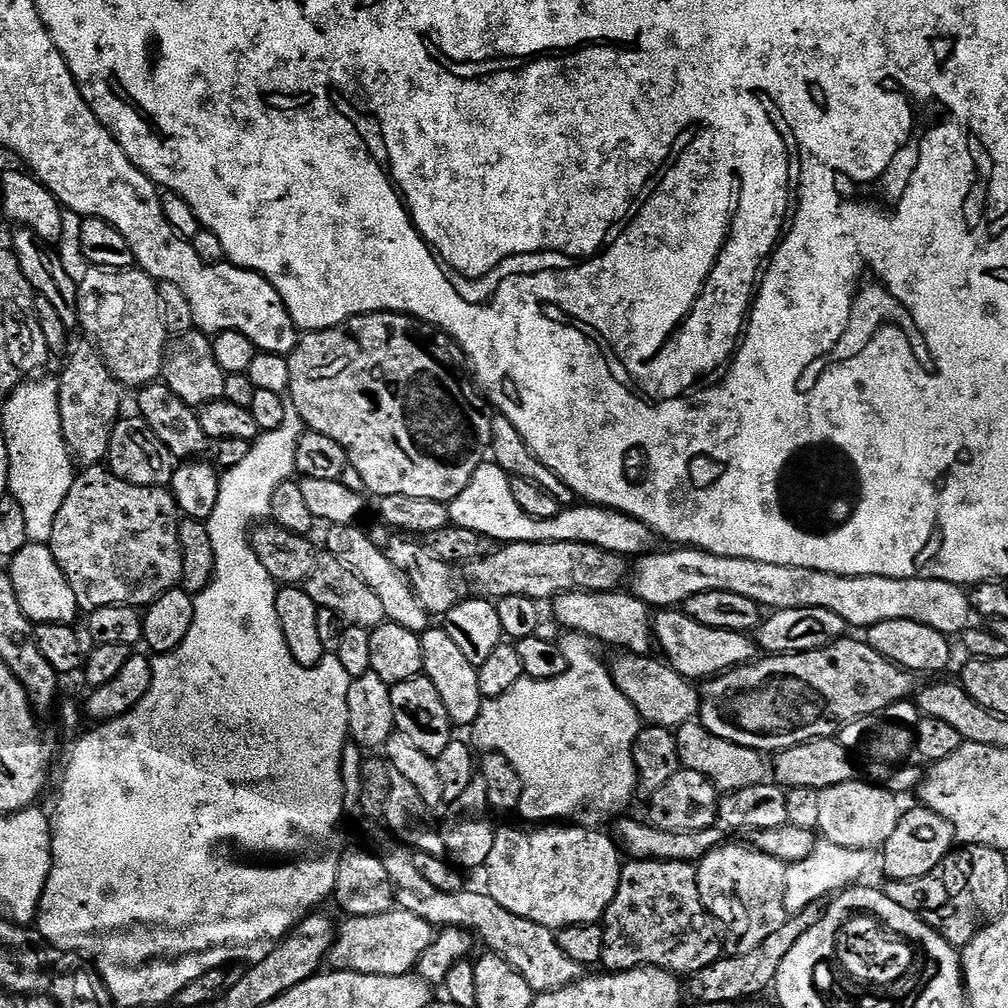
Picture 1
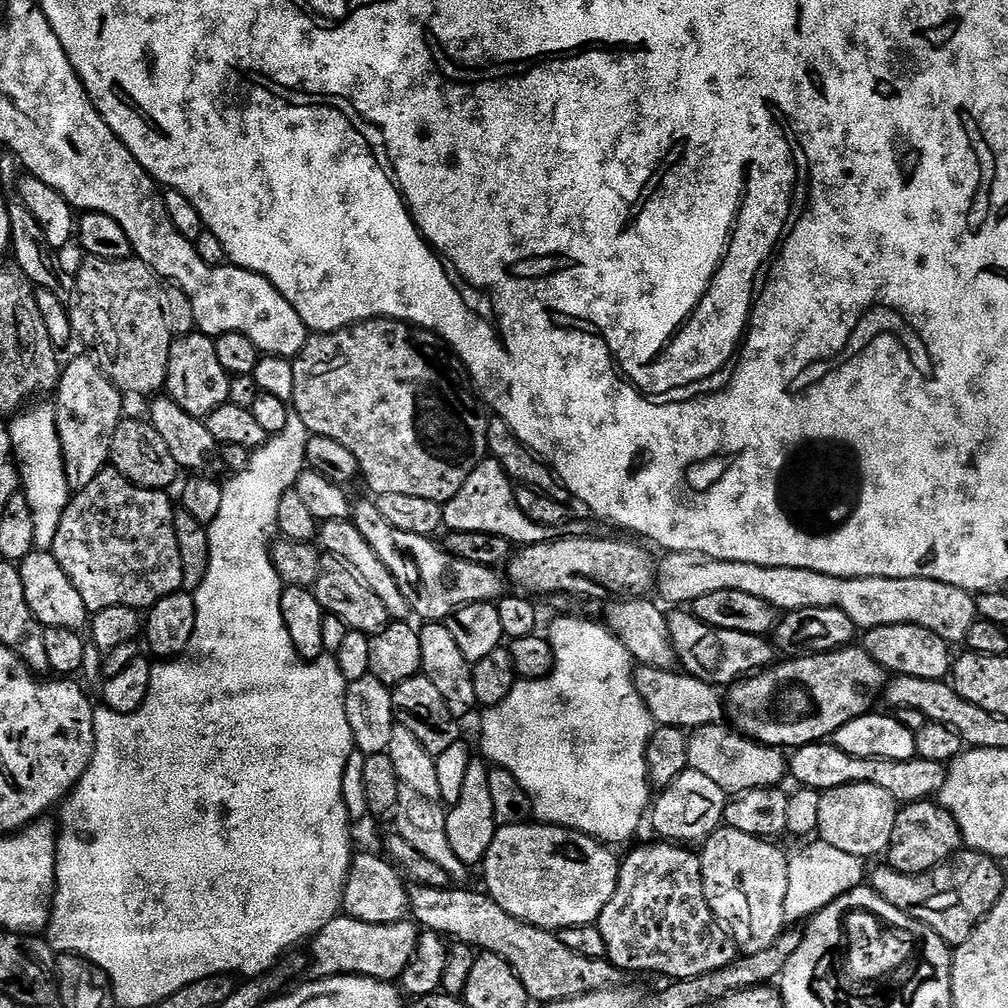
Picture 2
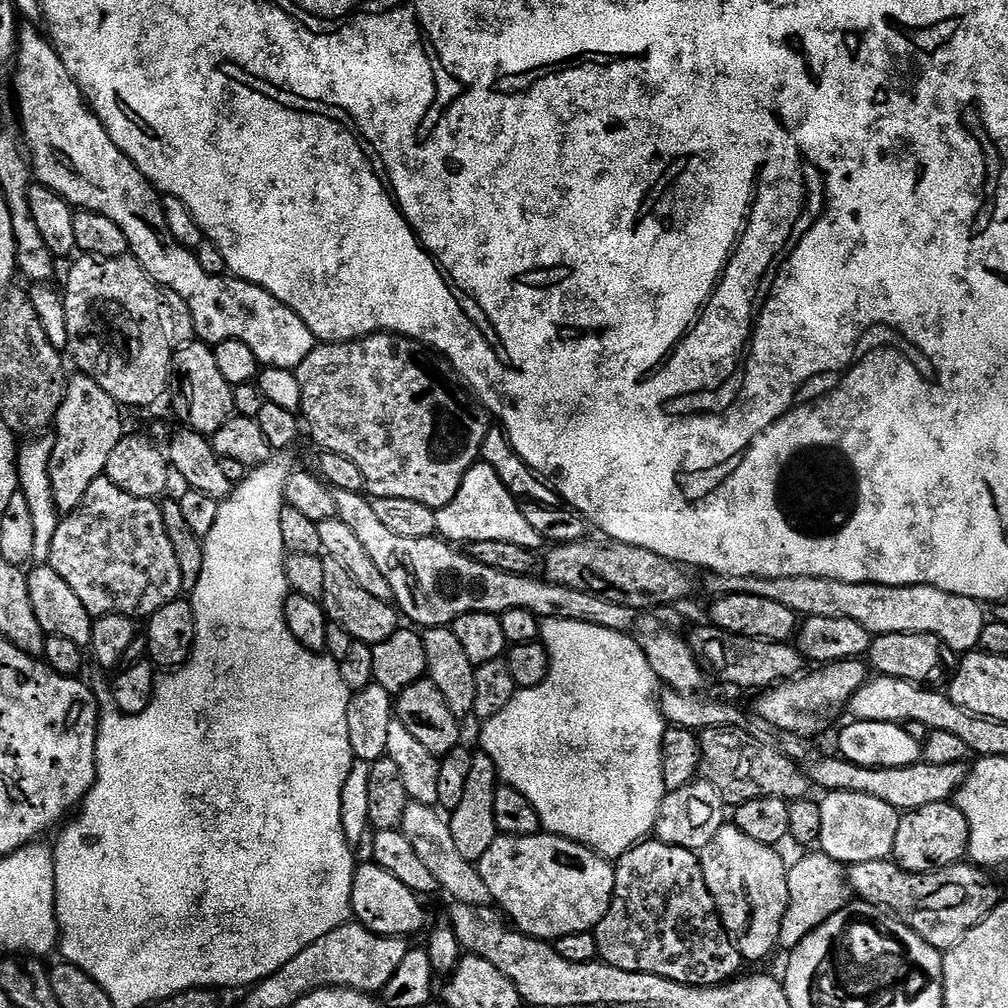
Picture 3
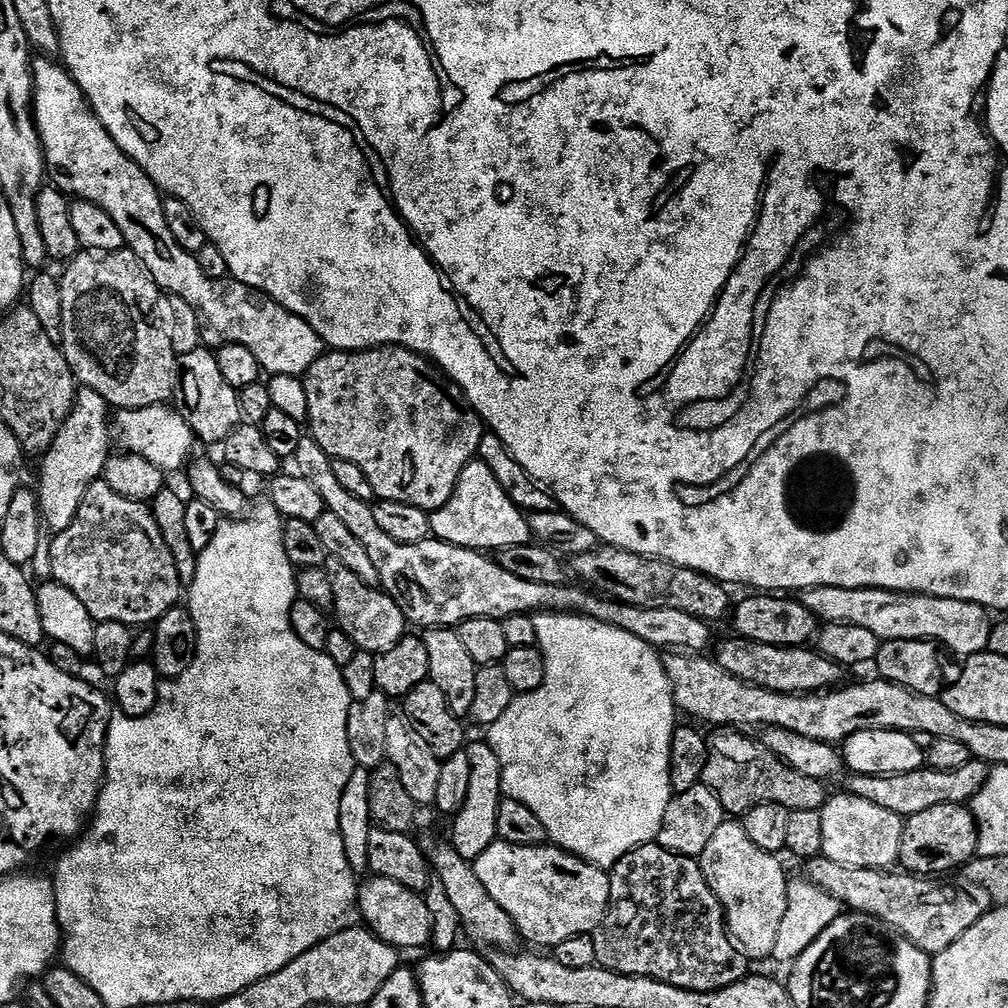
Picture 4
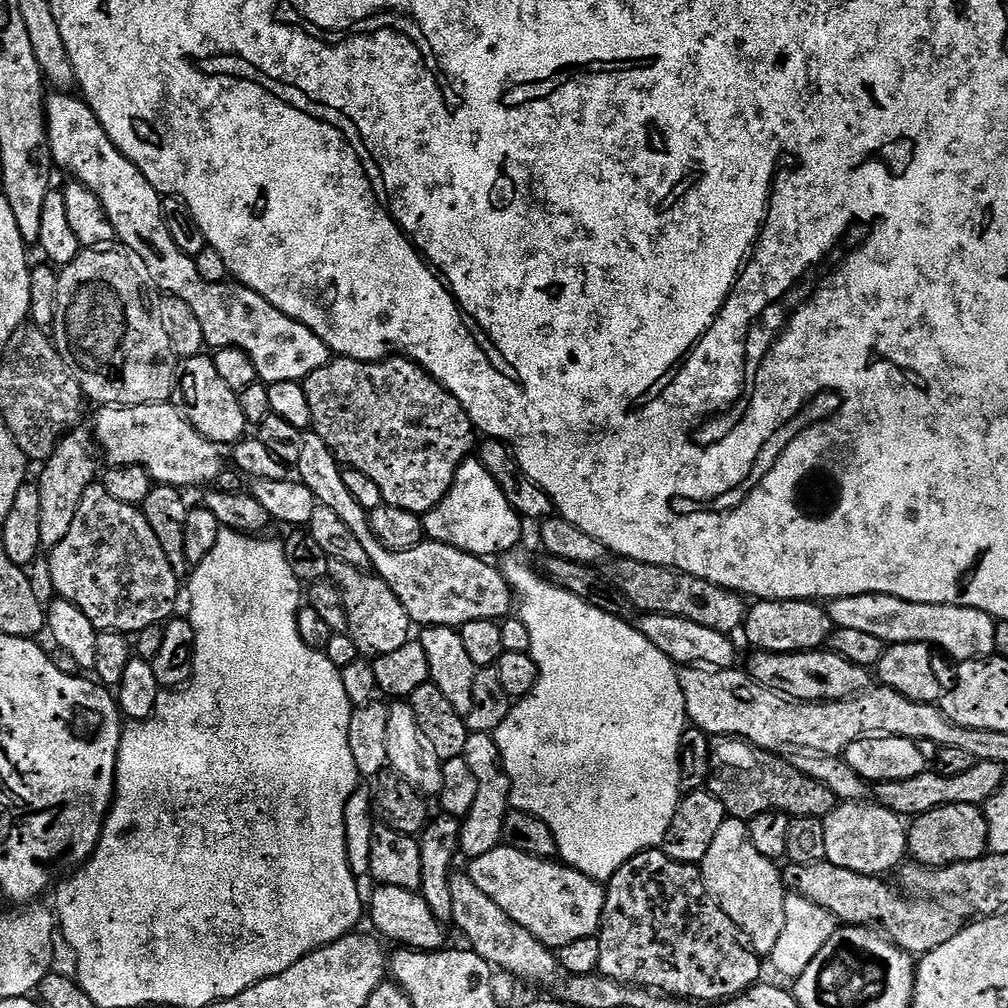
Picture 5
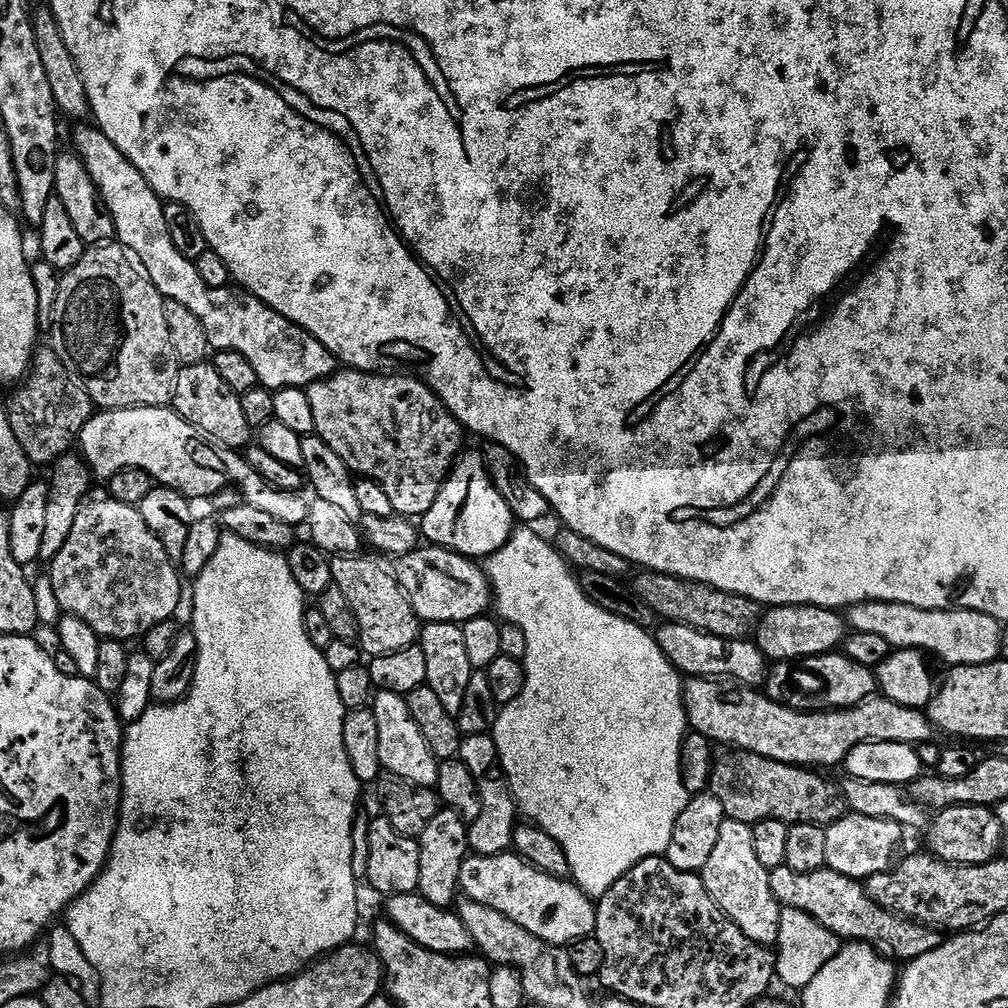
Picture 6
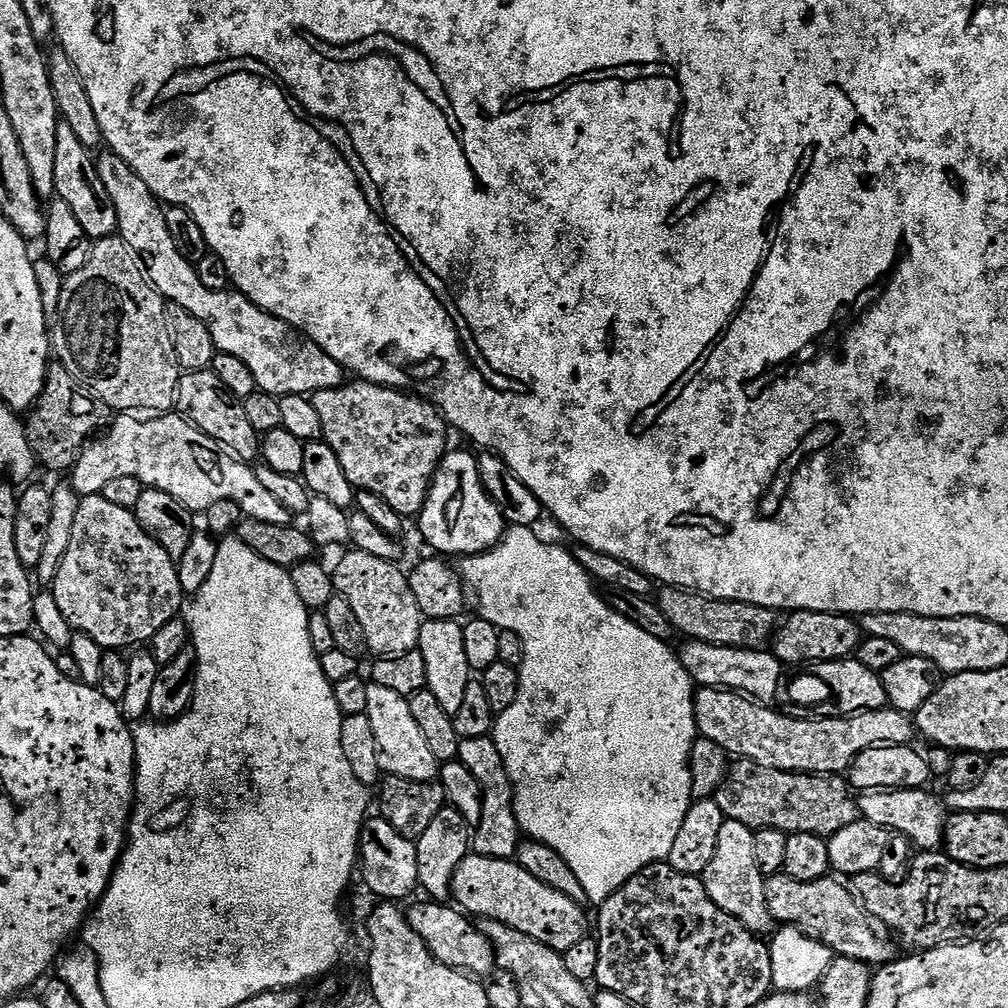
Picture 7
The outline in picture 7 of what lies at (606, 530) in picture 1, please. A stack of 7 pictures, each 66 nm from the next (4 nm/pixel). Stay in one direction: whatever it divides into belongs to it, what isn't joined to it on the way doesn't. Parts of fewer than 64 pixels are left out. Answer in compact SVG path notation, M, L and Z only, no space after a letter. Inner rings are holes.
M455 450L444 453L428 488L428 497L420 511L418 523L420 536L436 551L433 553L448 558L476 556L479 552L487 552L502 539L506 521L484 488L480 462L475 455Z

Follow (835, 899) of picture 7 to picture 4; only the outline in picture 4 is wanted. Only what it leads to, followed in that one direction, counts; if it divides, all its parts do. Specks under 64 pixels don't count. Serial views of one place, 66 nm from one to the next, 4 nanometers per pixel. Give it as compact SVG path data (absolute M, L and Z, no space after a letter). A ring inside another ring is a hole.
M823 854L809 859L803 866L806 879L829 892L845 909L878 918L929 954L954 946L954 942L958 942L958 938L962 938L962 934L966 934L966 930L970 930L970 926L974 926L990 908L987 895L979 890L955 888L952 884L936 888L935 879L903 870L843 868Z

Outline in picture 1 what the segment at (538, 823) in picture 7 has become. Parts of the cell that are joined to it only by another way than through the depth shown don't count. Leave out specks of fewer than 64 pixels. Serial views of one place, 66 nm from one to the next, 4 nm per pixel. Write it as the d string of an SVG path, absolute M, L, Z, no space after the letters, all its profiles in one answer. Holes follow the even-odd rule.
M584 652L580 656L580 660L573 659L569 663L568 668L558 678L550 678L549 680L530 680L523 679L514 686L510 686L510 690L506 690L506 694L501 696L493 696L485 699L482 710L478 714L476 723L470 729L471 743L475 745L481 753L497 752L506 758L510 758L510 762L524 783L524 802L522 805L525 821L528 822L587 822L589 825L599 825L600 816L616 816L619 817L624 807L632 800L632 795L637 795L638 781L636 779L636 767L634 766L634 744L638 738L642 727L642 721L638 710L626 698L626 694L622 694L622 690L618 690L615 681L612 680L612 673L607 663L603 664L598 657L592 652Z

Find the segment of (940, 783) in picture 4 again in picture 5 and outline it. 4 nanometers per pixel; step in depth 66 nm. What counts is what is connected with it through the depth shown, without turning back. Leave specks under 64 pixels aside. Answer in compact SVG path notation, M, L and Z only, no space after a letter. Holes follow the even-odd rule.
M977 760L974 766L970 766L970 770L966 770L966 774L944 776L935 770L925 770L914 778L876 784L874 800L875 803L888 808L891 812L898 813L902 818L915 818L935 808L954 806L955 804L983 806L994 794L998 794L1000 787L1006 783L1004 772L1006 772L1005 765L998 762L982 762L981 760Z

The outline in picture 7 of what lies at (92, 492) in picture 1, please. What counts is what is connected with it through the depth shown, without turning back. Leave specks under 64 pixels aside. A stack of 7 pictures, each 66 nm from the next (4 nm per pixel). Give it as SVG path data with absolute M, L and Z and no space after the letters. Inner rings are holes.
M103 494L86 496L81 499L78 514L74 517L74 530L70 530L70 546L66 546L66 554L51 582L50 591L54 602L58 602L58 610L62 610L62 618L66 618L73 633L94 638L94 642L98 642L98 646L105 650L125 650L124 648L132 647L135 649L137 646L147 645L166 623L181 615L180 603L186 600L186 594L181 590L178 582L177 561L172 560L170 554L166 554L166 550L162 550L162 546L158 546L158 542L154 542L154 538L150 538L150 534L146 534L146 530L142 530L133 509L114 506L114 502L106 502Z

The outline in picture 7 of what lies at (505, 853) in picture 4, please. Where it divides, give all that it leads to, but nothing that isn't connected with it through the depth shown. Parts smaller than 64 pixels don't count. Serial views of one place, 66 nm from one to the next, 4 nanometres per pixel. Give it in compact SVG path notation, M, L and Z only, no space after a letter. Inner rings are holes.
M467 855L453 876L451 899L469 917L497 920L506 926L514 926L514 930L522 930L522 934L561 954L570 950L574 942L582 942L582 938L590 932L588 916L581 904L538 882L534 874L526 874L515 859Z

